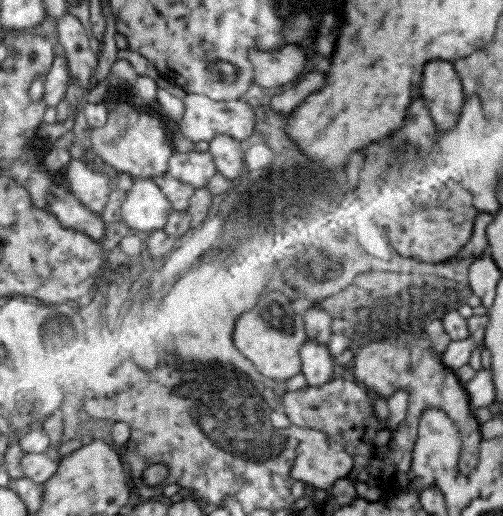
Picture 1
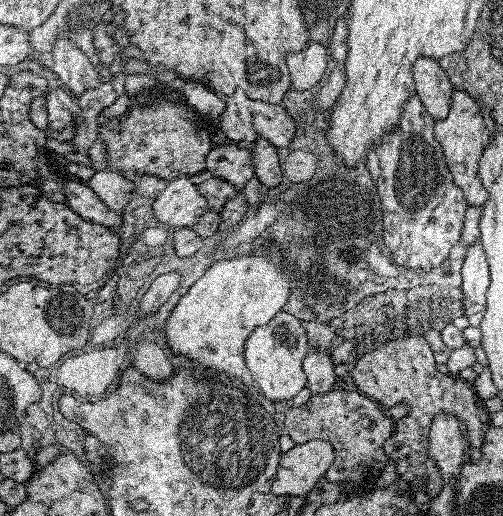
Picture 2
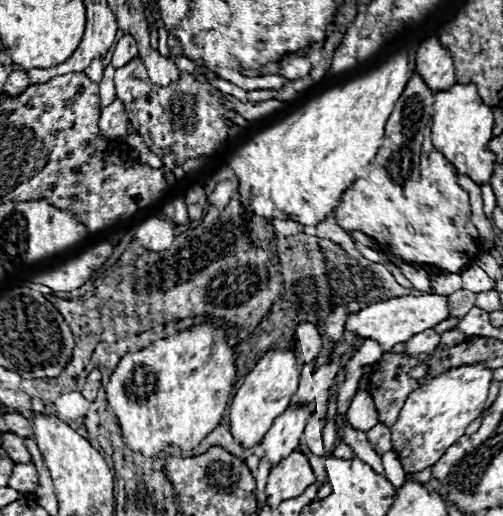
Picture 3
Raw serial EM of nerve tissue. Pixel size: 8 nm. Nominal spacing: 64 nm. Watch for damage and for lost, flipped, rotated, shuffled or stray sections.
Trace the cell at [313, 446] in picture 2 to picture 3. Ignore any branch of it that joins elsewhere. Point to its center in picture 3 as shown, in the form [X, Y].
[293, 477]

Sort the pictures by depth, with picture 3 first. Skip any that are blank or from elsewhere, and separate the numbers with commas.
3, 1, 2

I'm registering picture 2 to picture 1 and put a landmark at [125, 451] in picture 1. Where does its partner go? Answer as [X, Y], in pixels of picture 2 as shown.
[102, 472]

